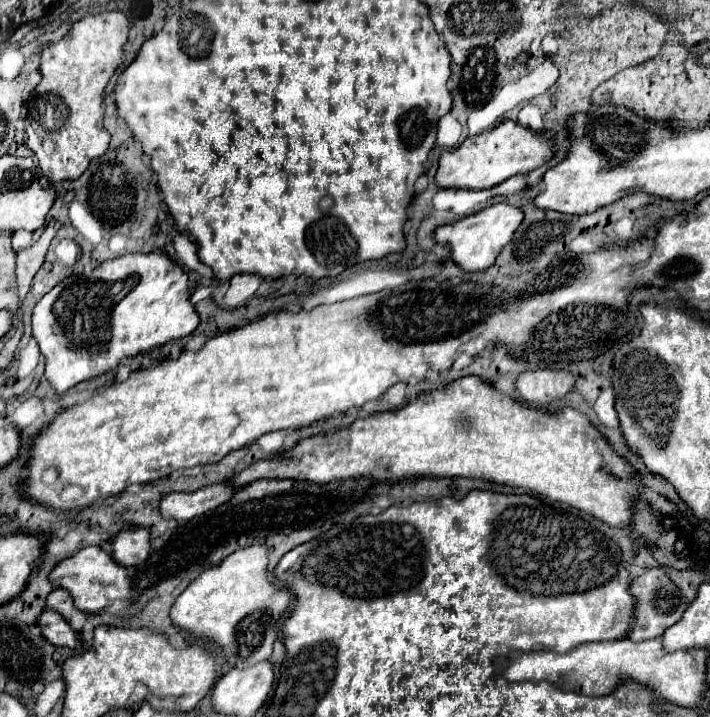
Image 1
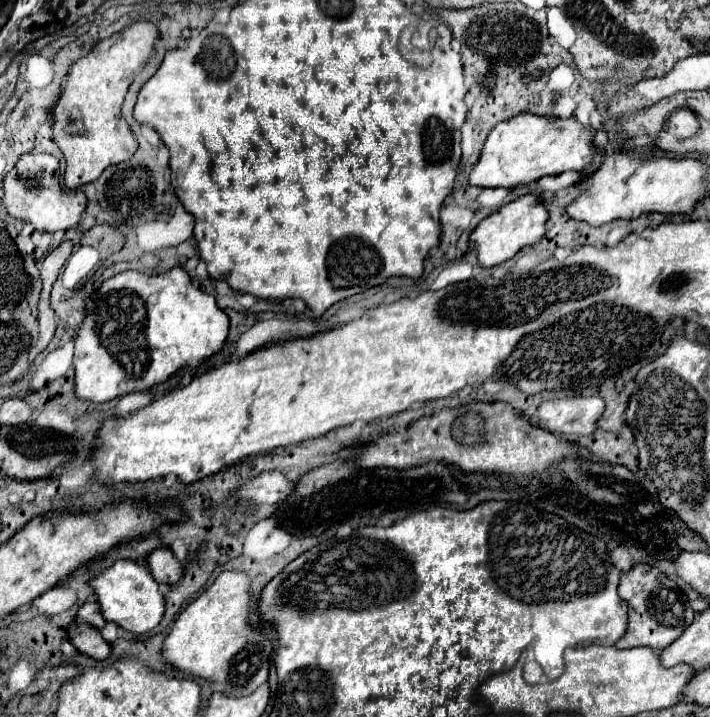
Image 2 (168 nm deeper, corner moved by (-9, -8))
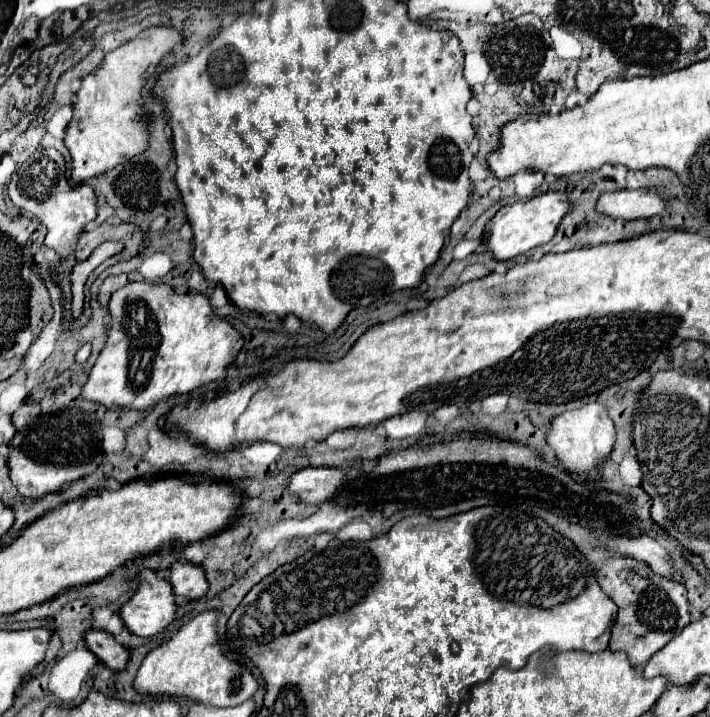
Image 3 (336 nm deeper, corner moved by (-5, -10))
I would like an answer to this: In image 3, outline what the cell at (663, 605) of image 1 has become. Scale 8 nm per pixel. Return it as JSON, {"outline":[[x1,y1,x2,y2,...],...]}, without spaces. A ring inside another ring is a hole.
{"outline":[[612,555,600,565,596,575,602,591,618,605,618,617,612,627,608,649,624,651,634,667,642,667,690,623,686,587,668,577,656,575,646,563,632,557]]}

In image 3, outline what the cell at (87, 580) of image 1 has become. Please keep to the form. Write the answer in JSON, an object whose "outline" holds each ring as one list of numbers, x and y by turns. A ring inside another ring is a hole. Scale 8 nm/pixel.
{"outline":[[142,571,138,589,120,609,124,625,140,637,154,637,162,633,176,619,176,601,172,585,156,575,156,571]]}

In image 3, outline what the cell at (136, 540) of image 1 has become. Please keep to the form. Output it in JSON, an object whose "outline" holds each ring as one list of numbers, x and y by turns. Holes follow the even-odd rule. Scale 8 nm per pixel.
{"outline":[[176,563,172,565,170,583,174,587,174,593,186,601,200,599,208,591,208,579,200,565,194,563]]}

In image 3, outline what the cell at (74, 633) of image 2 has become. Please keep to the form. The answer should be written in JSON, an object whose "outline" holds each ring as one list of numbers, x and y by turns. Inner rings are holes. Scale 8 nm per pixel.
{"outline":[[90,629,86,633,86,645,112,671,122,671,130,659,130,649,120,645,112,633,100,629]]}

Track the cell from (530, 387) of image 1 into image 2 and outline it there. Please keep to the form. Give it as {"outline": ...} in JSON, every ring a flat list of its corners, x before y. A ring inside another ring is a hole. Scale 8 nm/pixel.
{"outline":[[598,395,546,399,538,407,542,425,552,433,590,435,596,429,596,419,604,411,604,401]]}

